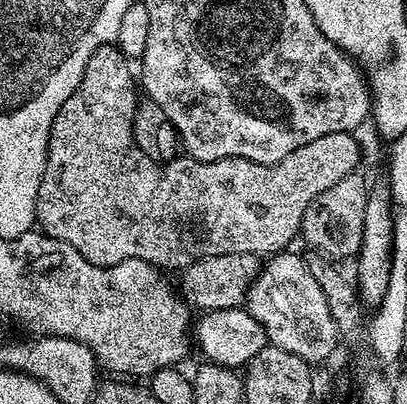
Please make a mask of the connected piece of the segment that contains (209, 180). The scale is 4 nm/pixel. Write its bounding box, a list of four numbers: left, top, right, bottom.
[36,44,362,268]

